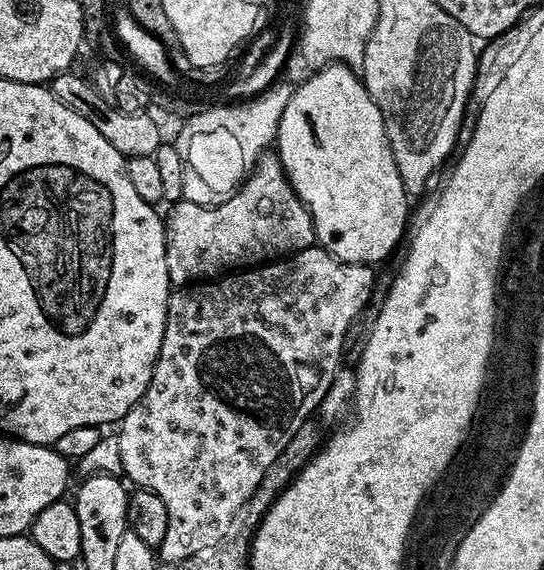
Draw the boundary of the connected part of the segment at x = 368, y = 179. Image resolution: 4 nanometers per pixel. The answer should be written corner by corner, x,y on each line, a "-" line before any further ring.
330,63
327,67
318,68
314,73
311,73
311,76
300,87
296,86
292,90
289,105
285,105
285,113
281,113
277,136
277,154
283,166
283,171
287,174
287,179
291,183
291,188
295,190
299,200
309,209
311,220
315,226
318,246
325,248
330,255
346,263
382,264
382,259
398,245
399,238
402,237
403,230
407,227
409,192
403,187
401,173
397,173
397,161
393,157
391,146
387,140
387,130
383,124
381,109
377,109
373,97
369,97
367,86
363,84
362,78
352,68
343,63

